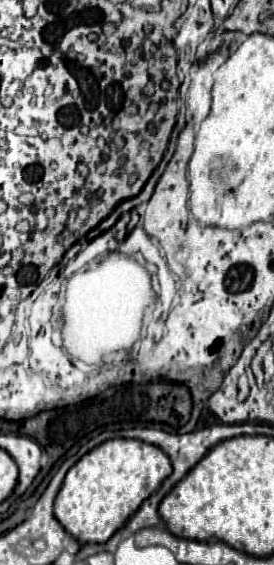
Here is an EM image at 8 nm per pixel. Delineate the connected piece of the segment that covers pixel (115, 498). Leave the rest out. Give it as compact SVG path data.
M107 440L67 472L55 498L55 518L79 544L105 544L171 474L163 450L139 440Z

